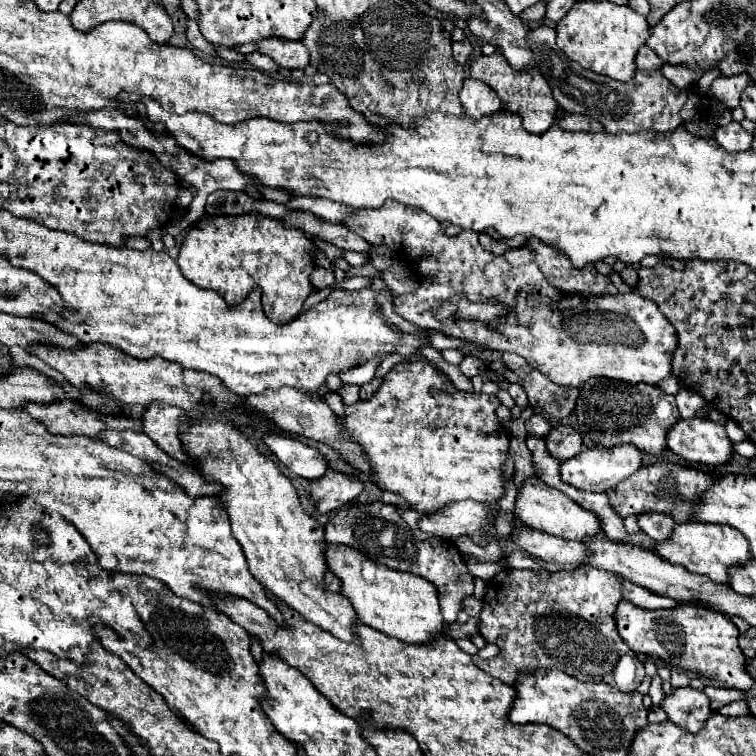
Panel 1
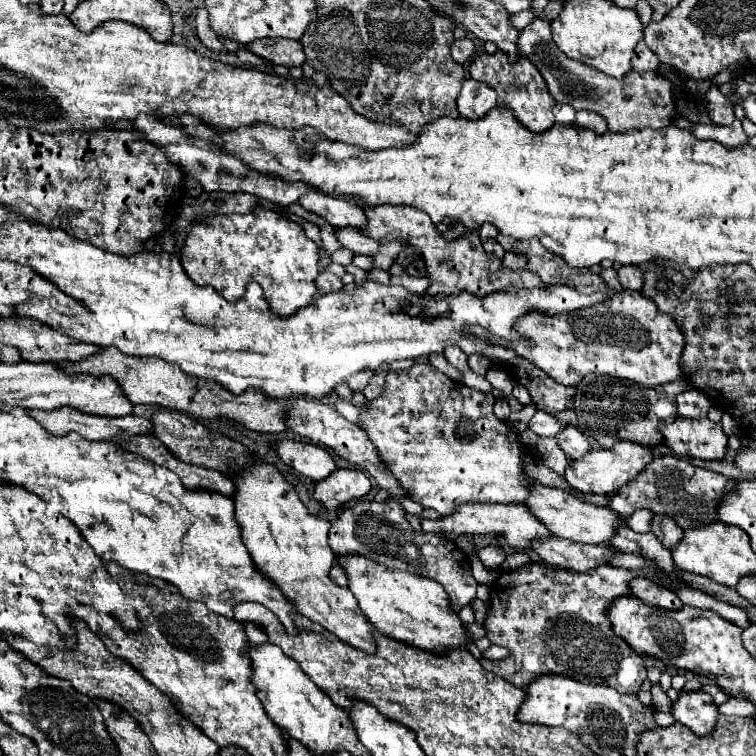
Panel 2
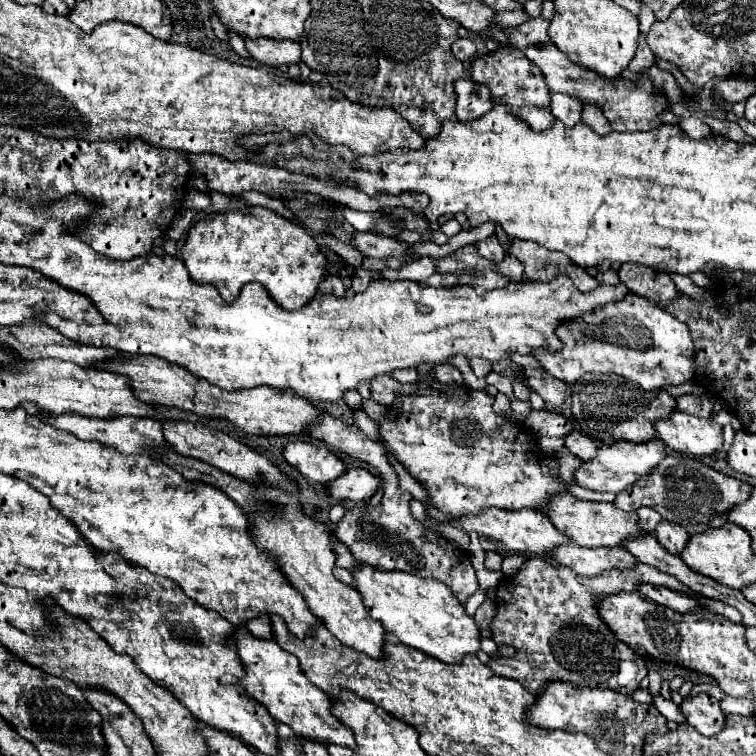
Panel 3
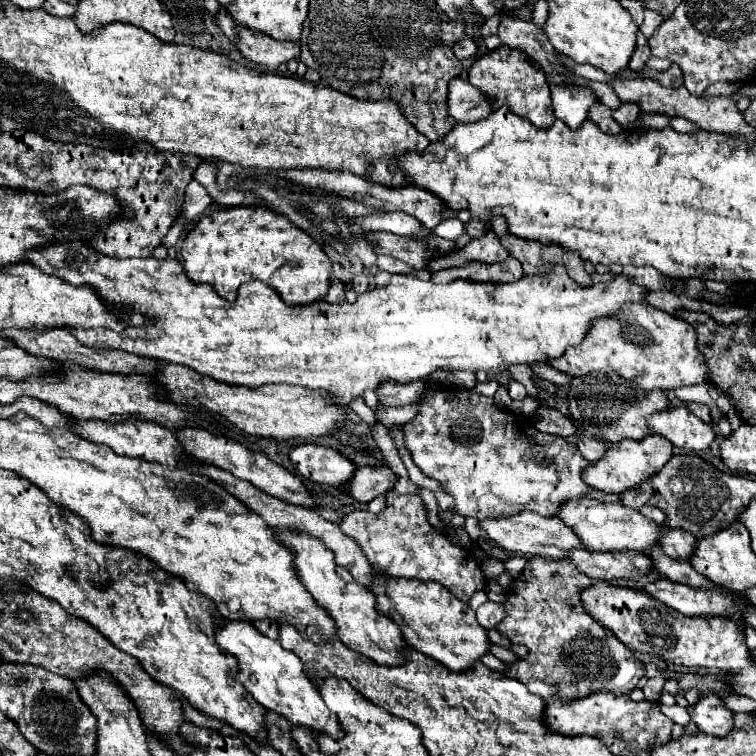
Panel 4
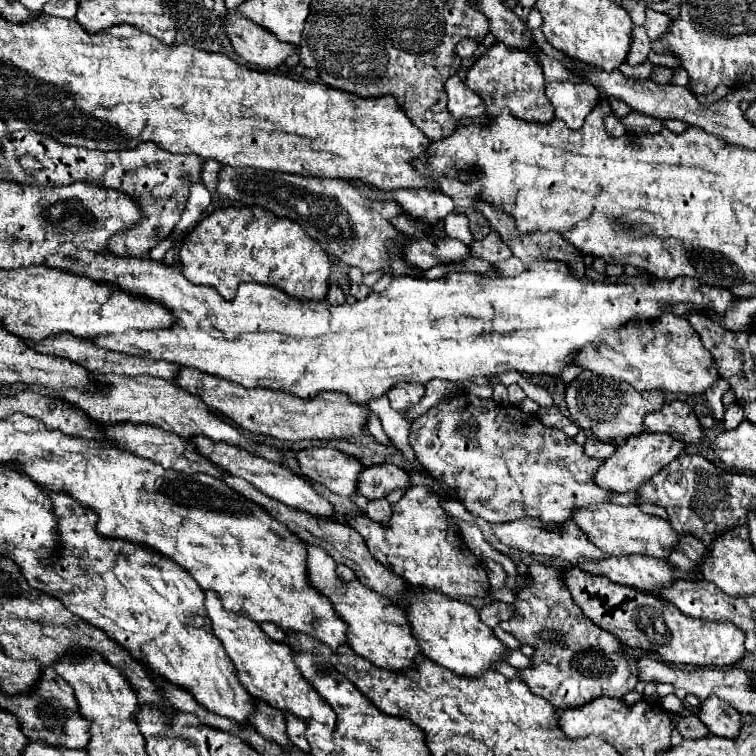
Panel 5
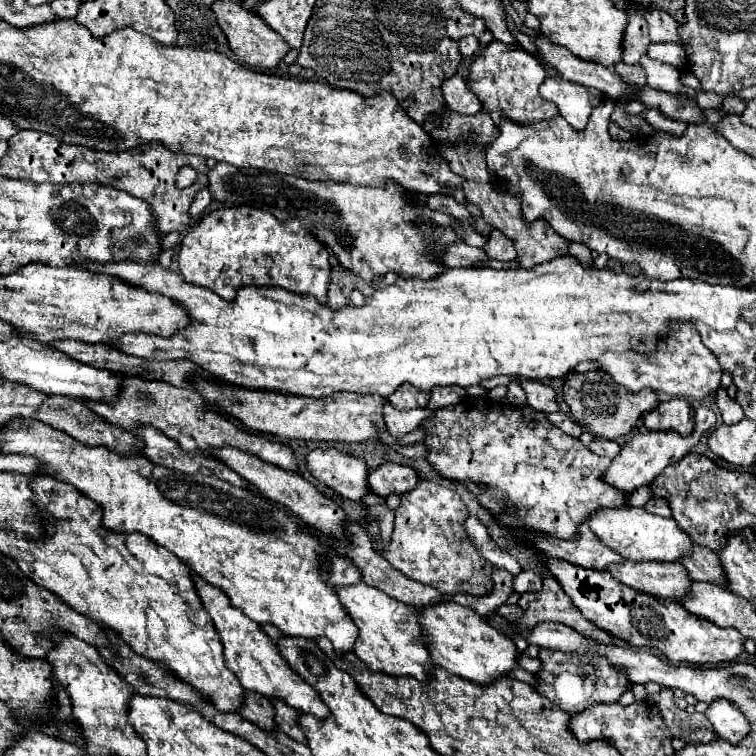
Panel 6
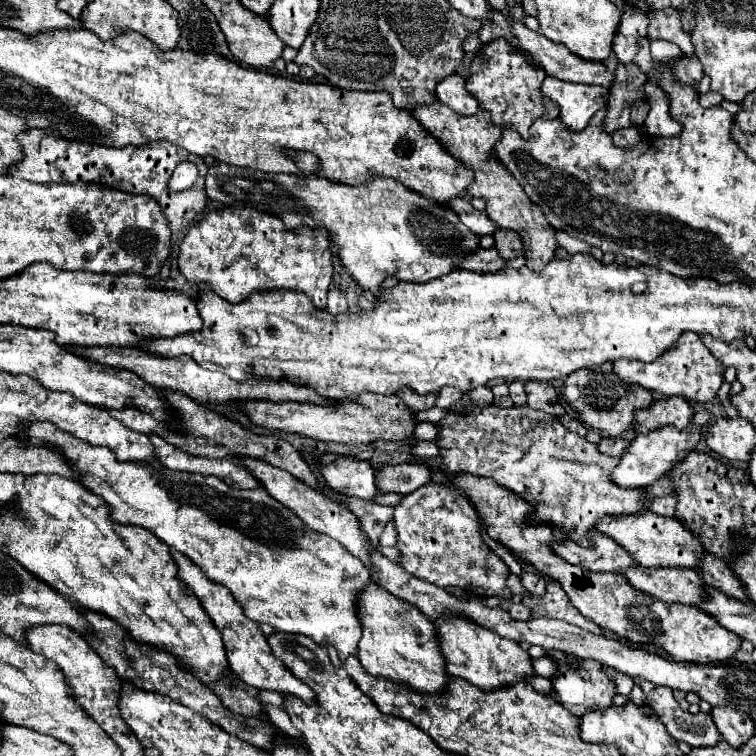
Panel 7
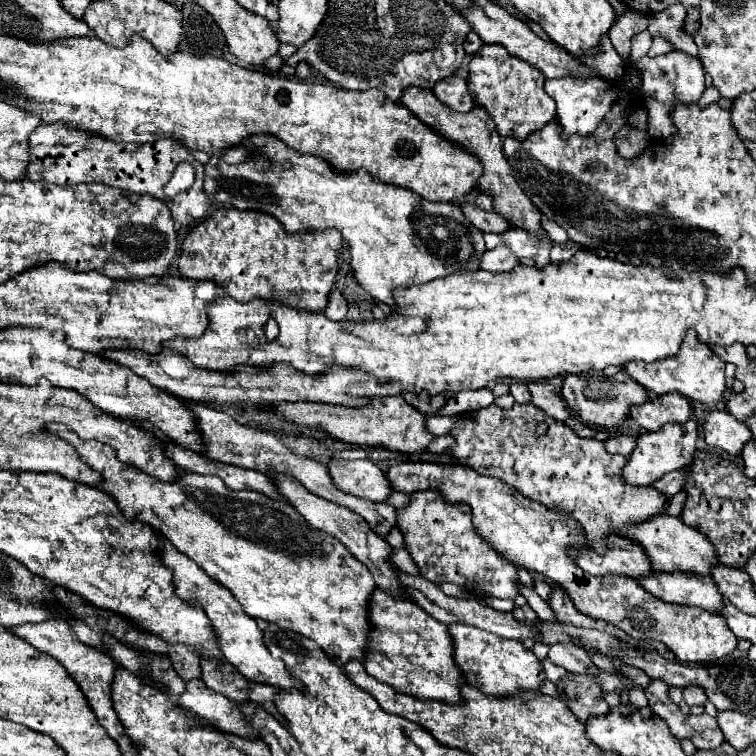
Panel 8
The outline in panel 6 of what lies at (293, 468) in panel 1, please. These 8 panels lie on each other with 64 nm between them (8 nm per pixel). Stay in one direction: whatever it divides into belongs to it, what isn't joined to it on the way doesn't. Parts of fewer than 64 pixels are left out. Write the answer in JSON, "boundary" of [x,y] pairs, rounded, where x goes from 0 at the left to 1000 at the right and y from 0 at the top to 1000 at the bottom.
{"boundary":[[[413,595],[405,603],[407,624],[434,646],[439,646],[447,656],[460,661],[476,661],[487,653],[484,646],[484,611],[479,606],[437,595]]]}

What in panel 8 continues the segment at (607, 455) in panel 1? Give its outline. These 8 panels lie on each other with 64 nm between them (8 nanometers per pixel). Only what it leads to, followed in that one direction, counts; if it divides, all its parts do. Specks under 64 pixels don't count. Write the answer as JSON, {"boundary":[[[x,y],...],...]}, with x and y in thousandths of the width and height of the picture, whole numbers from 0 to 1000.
{"boundary":[[[921,552],[910,556],[907,561],[881,561],[868,571],[854,571],[844,577],[841,593],[836,595],[828,616],[823,619],[823,635],[833,643],[860,643],[878,627],[905,619],[915,608],[915,601],[921,595],[921,579],[923,579],[923,553]]]}

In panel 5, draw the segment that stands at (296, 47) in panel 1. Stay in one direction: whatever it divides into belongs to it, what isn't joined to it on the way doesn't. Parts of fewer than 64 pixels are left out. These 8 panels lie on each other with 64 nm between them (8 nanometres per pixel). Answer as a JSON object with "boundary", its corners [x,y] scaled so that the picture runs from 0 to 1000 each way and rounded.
{"boundary":[[[307,16],[304,24],[296,26],[296,37],[312,71],[347,93],[370,87],[384,71],[394,66],[389,58],[365,53],[362,48],[357,48],[357,42],[349,42],[349,37],[333,32],[331,26],[323,26],[312,16]]]}

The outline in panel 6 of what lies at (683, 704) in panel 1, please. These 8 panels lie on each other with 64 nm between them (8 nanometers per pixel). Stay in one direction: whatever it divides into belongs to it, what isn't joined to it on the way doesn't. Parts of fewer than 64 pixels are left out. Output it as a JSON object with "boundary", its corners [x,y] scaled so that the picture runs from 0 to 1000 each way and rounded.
{"boundary":[[[963,926],[939,929],[939,934],[931,944],[939,952],[947,974],[952,974],[968,984],[976,984],[989,971],[987,947],[974,934],[968,934]]]}

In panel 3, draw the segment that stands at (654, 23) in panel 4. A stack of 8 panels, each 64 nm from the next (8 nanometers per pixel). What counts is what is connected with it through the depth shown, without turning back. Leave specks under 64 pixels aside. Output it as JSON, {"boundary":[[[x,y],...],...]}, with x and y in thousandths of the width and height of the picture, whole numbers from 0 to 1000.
{"boundary":[[[849,8],[849,11],[847,11],[847,19],[844,19],[844,26],[847,26],[847,42],[849,42],[849,45],[854,45],[854,42],[857,42],[857,37],[860,37],[860,32],[865,32],[865,29],[868,29],[862,11]]]}

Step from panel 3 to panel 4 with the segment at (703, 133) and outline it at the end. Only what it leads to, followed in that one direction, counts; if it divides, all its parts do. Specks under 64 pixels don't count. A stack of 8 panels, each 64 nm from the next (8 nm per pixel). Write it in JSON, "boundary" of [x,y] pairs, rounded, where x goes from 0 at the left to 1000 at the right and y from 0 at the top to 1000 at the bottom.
{"boundary":[[[889,159],[886,167],[894,175],[905,175],[905,177],[921,177],[921,175],[926,175],[926,169],[918,161],[913,161],[913,159]]]}

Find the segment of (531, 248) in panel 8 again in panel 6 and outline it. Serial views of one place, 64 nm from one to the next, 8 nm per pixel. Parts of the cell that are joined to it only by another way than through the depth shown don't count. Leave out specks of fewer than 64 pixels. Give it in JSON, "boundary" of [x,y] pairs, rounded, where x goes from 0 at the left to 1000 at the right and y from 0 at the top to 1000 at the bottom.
{"boundary":[[[651,304],[646,320],[640,323],[638,331],[651,344],[661,344],[661,347],[675,347],[683,341],[683,331],[677,328],[677,317],[672,317],[664,307],[656,307],[656,304]]]}

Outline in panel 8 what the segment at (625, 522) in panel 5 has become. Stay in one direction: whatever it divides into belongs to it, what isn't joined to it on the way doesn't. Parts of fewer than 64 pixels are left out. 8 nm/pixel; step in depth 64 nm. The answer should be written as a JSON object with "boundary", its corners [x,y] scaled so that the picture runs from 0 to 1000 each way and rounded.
{"boundary":[[[870,680],[862,683],[847,693],[833,693],[825,696],[817,704],[823,712],[836,714],[839,720],[844,720],[865,754],[876,754],[876,757],[921,757],[921,759],[939,759],[939,751],[944,746],[950,746],[947,741],[947,730],[942,730],[942,722],[937,720],[937,714],[931,714],[931,709],[926,709],[926,704],[910,698],[899,685],[894,683],[884,683],[884,680]]]}

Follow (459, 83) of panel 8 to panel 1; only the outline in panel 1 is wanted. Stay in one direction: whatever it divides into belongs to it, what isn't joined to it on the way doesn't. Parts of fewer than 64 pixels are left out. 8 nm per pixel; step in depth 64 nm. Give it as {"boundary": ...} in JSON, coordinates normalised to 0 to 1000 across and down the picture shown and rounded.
{"boundary":[[[627,103],[614,106],[614,114],[608,119],[608,135],[614,140],[614,151],[622,156],[638,156],[664,146],[664,135],[656,122],[651,122],[646,111]]]}

